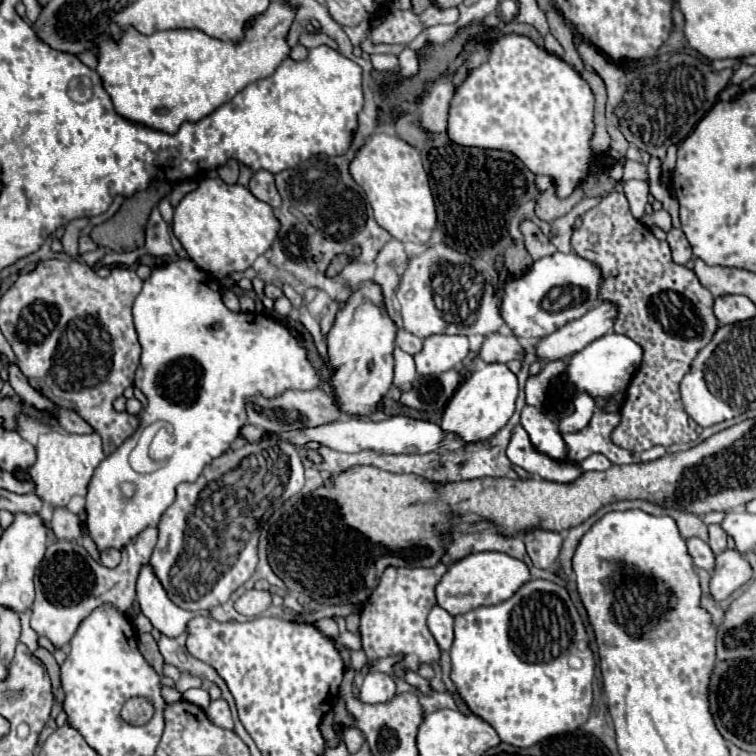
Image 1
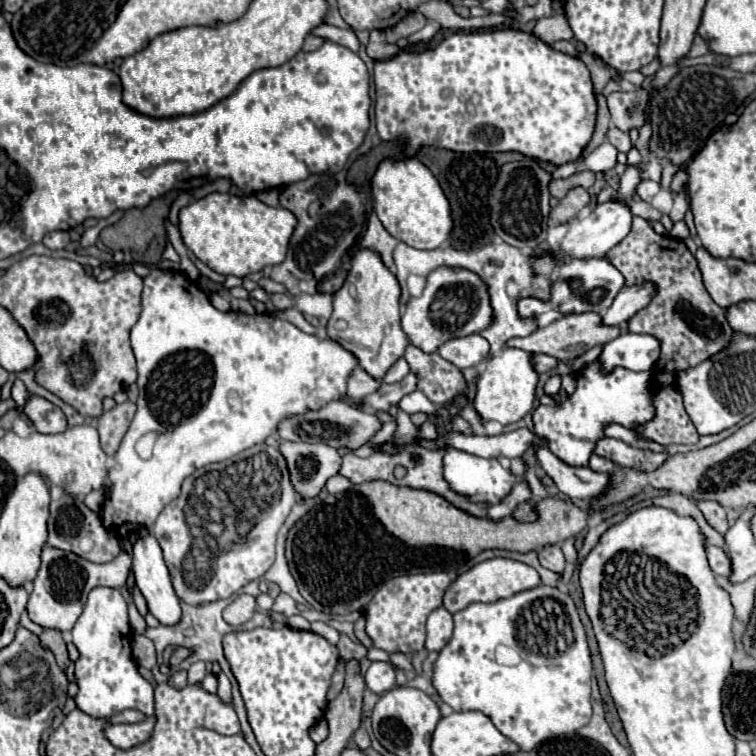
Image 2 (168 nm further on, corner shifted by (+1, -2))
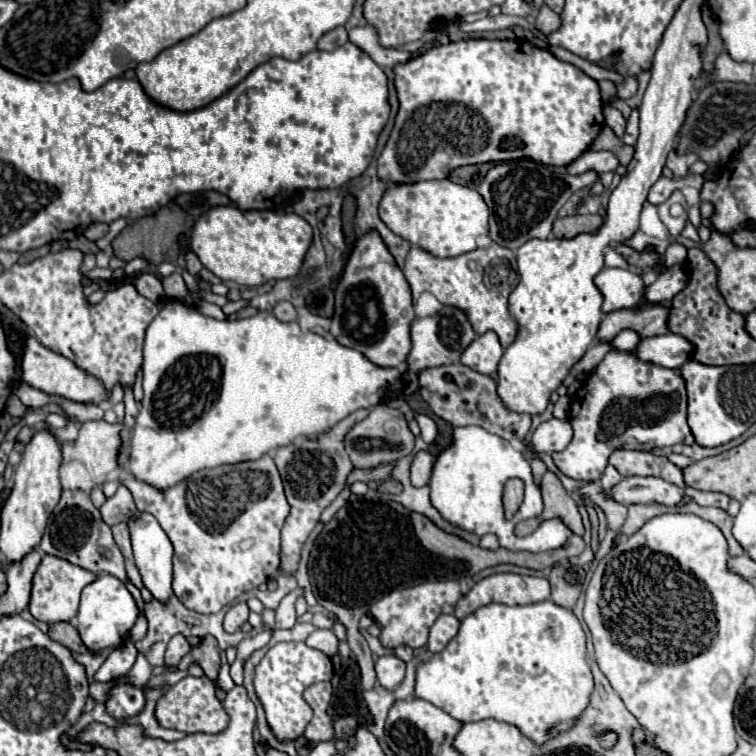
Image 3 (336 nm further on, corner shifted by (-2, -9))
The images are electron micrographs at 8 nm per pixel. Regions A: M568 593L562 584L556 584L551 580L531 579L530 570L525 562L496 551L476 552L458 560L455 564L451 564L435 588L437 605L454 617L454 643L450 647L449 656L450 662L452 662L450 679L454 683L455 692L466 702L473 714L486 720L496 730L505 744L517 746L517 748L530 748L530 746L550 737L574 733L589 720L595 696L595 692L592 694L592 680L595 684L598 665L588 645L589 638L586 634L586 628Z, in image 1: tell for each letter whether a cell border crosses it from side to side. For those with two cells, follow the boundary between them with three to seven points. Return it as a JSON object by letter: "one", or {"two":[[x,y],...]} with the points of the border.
{"A":{"two":[[530,579],[506,599],[491,605],[474,607],[458,613],[454,617]]}}

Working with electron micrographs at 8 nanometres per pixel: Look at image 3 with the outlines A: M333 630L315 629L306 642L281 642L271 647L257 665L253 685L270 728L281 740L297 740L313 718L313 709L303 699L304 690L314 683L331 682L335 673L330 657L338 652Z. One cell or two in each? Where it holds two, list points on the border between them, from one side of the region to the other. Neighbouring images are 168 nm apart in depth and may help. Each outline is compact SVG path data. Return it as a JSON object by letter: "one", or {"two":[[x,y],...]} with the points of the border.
{"A":{"two":[[305,644],[321,650],[329,657]]}}

